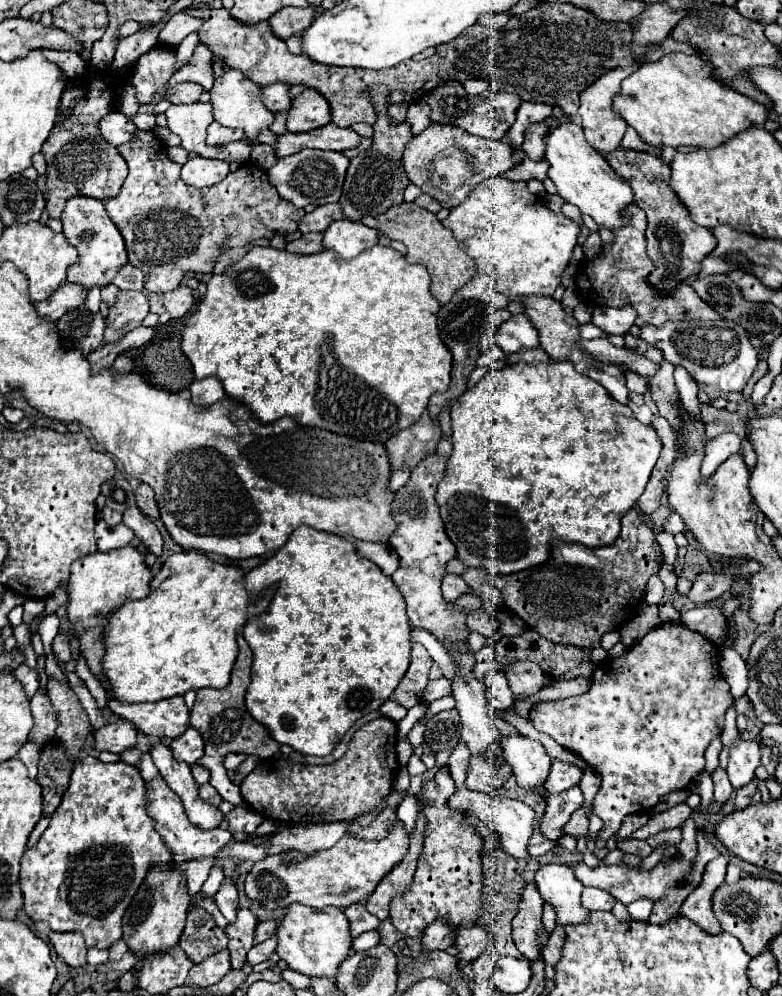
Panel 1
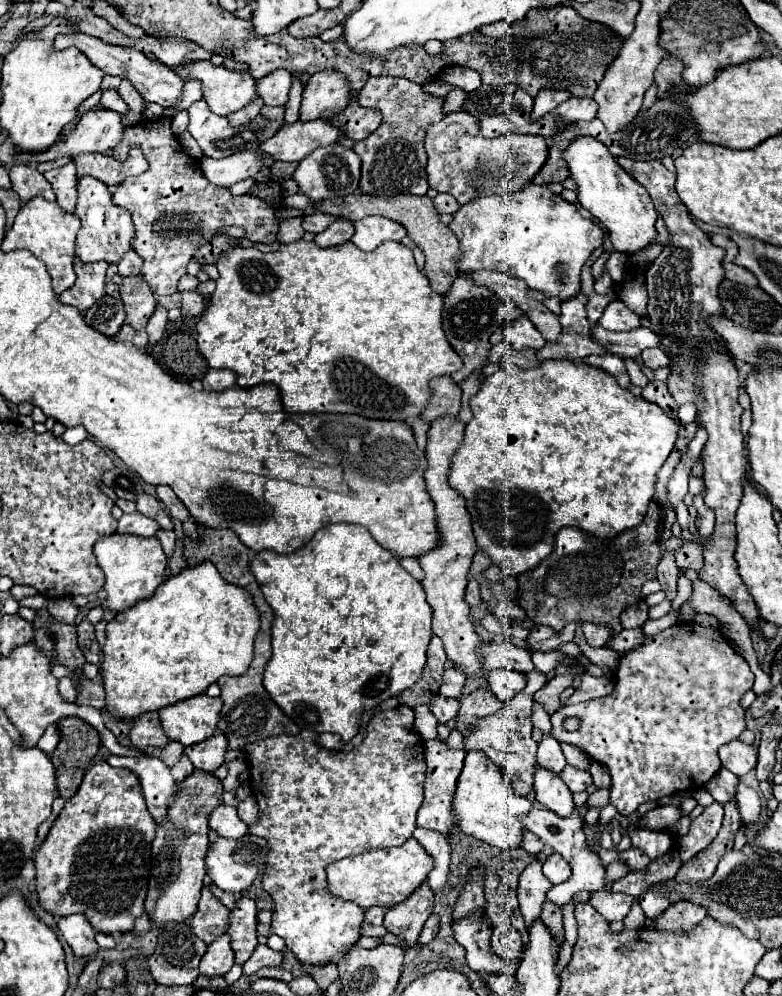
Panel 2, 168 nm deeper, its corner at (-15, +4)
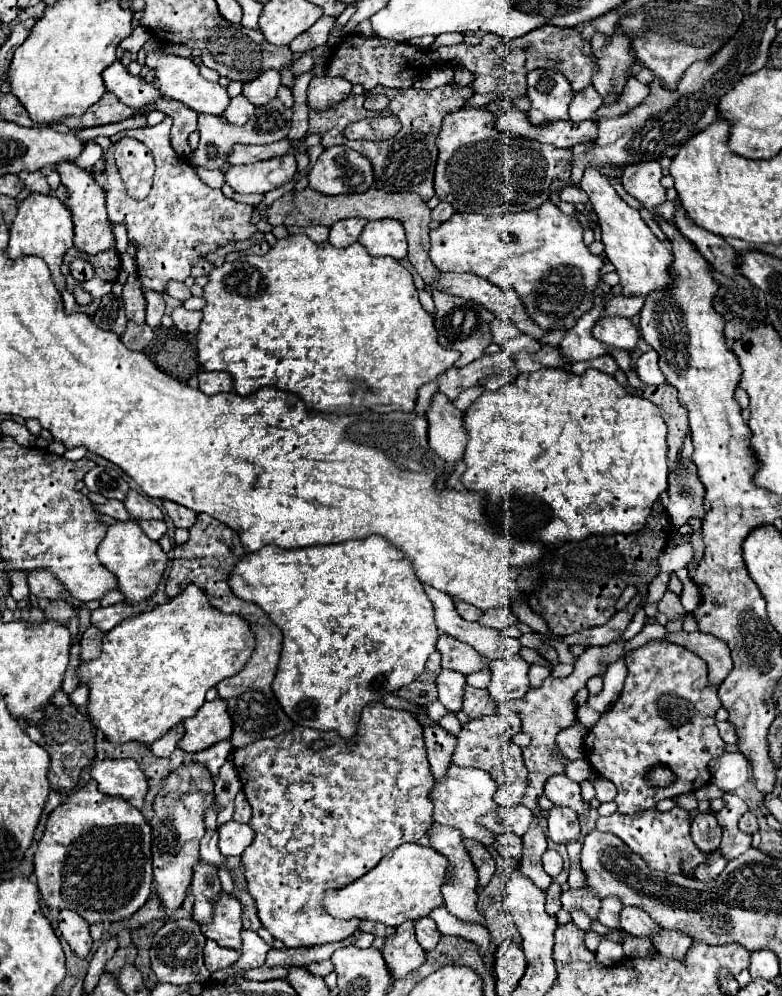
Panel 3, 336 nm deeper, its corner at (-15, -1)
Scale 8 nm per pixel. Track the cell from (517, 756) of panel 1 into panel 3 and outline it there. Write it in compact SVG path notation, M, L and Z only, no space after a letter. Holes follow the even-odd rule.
M552 805L548 809L548 833L550 839L556 843L568 843L572 839L578 839L580 835L580 823L576 811L562 805Z

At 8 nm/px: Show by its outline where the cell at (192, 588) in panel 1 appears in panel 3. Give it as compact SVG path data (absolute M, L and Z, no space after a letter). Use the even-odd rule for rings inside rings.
M190 583L180 595L168 599L164 605L156 605L150 611L128 617L104 635L102 653L98 659L82 663L78 667L80 681L88 681L88 713L96 727L114 743L140 741L154 743L156 737L164 735L186 717L196 715L204 703L204 693L218 685L222 679L242 671L256 647L250 623L238 613L222 613L212 607L204 589Z

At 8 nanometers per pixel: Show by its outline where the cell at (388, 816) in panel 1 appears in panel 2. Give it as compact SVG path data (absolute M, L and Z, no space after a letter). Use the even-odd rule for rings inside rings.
M400 704L398 708L394 710L388 710L384 712L384 722L382 726L380 724L372 724L366 732L366 738L362 740L360 746L348 750L348 752L332 752L328 748L322 748L319 746L318 733L308 729L302 729L298 735L278 734L266 738L266 740L260 740L260 742L252 742L250 746L246 746L246 762L248 762L248 770L250 770L250 776L248 776L248 784L250 784L250 790L260 806L260 814L258 814L258 820L250 826L250 832L254 836L260 836L268 842L270 846L270 854L266 858L266 872L262 874L262 888L270 894L272 902L274 902L274 910L272 910L272 934L280 936L286 940L286 946L294 952L296 960L300 960L302 964L326 964L330 960L340 960L342 954L356 944L356 940L360 938L360 924L362 924L362 918L360 918L360 906L356 906L354 902L344 901L337 899L333 894L326 890L326 866L336 862L336 860L342 860L346 856L356 856L360 852L368 852L368 850L376 850L376 848L390 848L390 846L400 846L404 844L412 832L416 830L416 812L418 808L422 806L422 800L424 800L424 778L426 778L426 762L424 762L424 740L420 738L420 734L414 730L414 712L412 708Z

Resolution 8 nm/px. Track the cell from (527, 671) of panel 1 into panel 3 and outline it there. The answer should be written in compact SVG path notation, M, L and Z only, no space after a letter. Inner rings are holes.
M442 635L436 641L436 649L442 653L442 667L444 669L452 669L462 675L470 675L470 673L486 671L490 667L488 657L480 655L474 647L462 643L450 635Z

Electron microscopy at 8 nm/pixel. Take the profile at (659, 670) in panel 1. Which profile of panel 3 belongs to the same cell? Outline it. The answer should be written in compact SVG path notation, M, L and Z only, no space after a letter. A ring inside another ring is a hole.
M654 639L654 641L648 641L646 645L642 645L642 647L634 649L634 651L630 651L630 653L626 655L624 663L626 663L626 667L628 667L628 677L626 677L626 683L624 683L624 691L622 691L620 699L618 699L608 711L604 711L604 713L600 715L598 723L594 723L594 725L590 727L590 731L588 731L588 735L586 735L586 741L584 741L584 753L586 753L588 761L590 761L590 765L592 765L602 777L610 779L610 781L616 785L616 789L618 789L618 795L616 795L618 813L638 813L638 811L644 811L644 809L652 809L652 807L654 807L658 801L662 801L662 799L678 797L678 795L682 795L682 793L694 793L694 791L698 791L700 787L708 785L708 783L710 783L708 763L710 763L714 757L718 757L718 755L724 753L724 745L726 745L726 743L722 741L722 737L718 735L718 729L716 729L716 711L718 711L720 705L722 705L722 703L720 703L720 697L718 697L718 685L710 685L710 683L708 683L708 665L706 665L706 661L704 661L702 657L698 657L694 651L690 651L690 649L682 647L682 645L676 645L676 643L670 643L670 641L664 641L664 639ZM658 765L668 767L668 769L674 773L674 777L676 777L668 787L652 787L650 781L646 779L646 775L648 775L654 767L658 767Z

